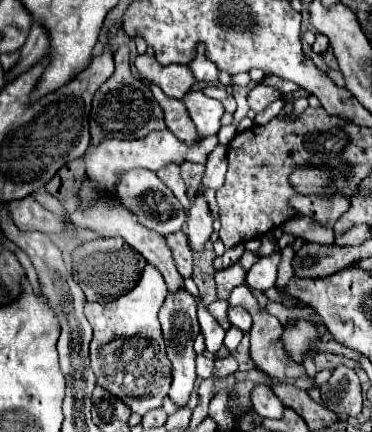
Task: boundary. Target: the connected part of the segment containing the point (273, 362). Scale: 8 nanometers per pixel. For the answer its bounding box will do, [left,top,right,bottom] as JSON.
[228,284,310,378]

